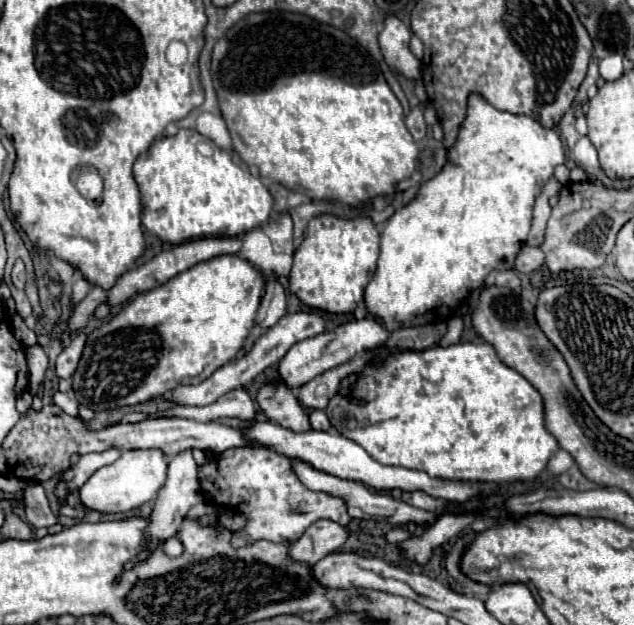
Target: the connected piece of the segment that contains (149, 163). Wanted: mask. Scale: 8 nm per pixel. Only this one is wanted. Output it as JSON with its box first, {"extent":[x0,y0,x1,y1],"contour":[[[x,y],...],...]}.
{"extent":[133,129,273,245],"contour":[[[179,129],[177,135],[155,141],[147,149],[147,155],[139,155],[139,159],[133,165],[133,171],[137,185],[141,189],[141,221],[145,229],[171,245],[181,245],[185,241],[203,237],[243,235],[265,223],[273,207],[273,199],[267,187],[255,175],[251,175],[247,167],[237,163],[227,151],[219,149],[211,139],[199,135],[195,129]]]}

